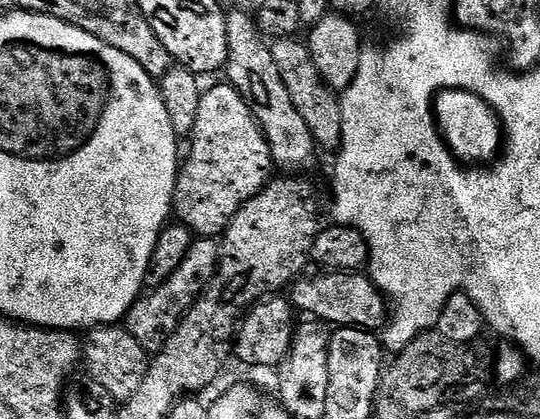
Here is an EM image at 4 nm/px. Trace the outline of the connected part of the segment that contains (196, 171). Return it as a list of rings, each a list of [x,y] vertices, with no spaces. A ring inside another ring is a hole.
[[[217,84],[214,88],[204,89],[201,106],[195,114],[197,125],[193,128],[193,149],[189,152],[189,161],[186,164],[184,161],[179,168],[176,194],[179,212],[181,208],[185,215],[182,216],[184,223],[205,238],[224,233],[243,205],[265,189],[275,176],[275,157],[269,146],[269,138],[255,115],[254,105],[247,99],[246,93],[242,92],[233,84]]]

